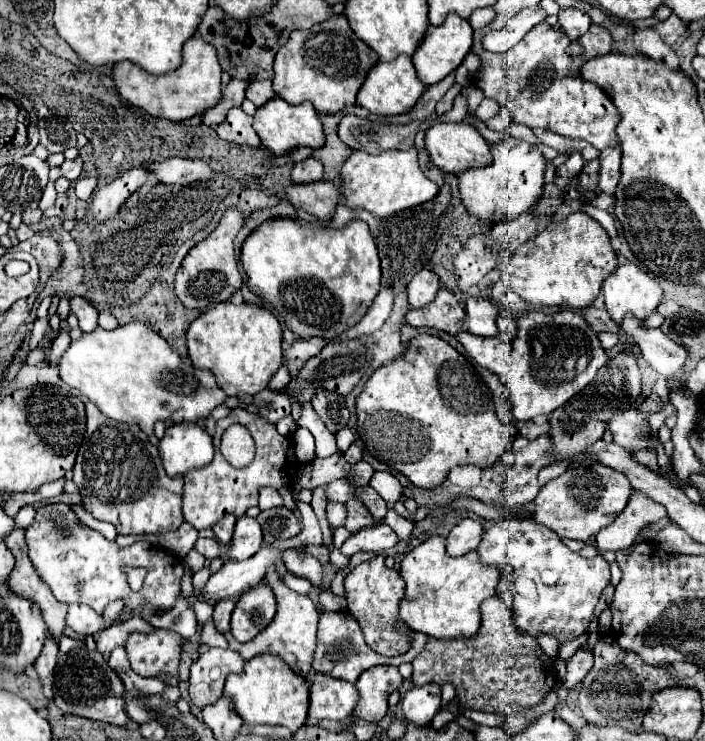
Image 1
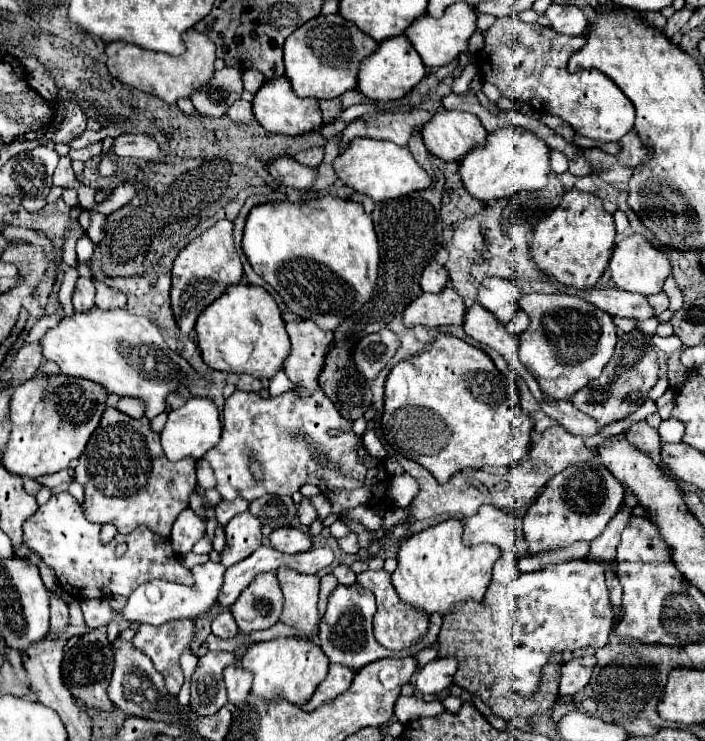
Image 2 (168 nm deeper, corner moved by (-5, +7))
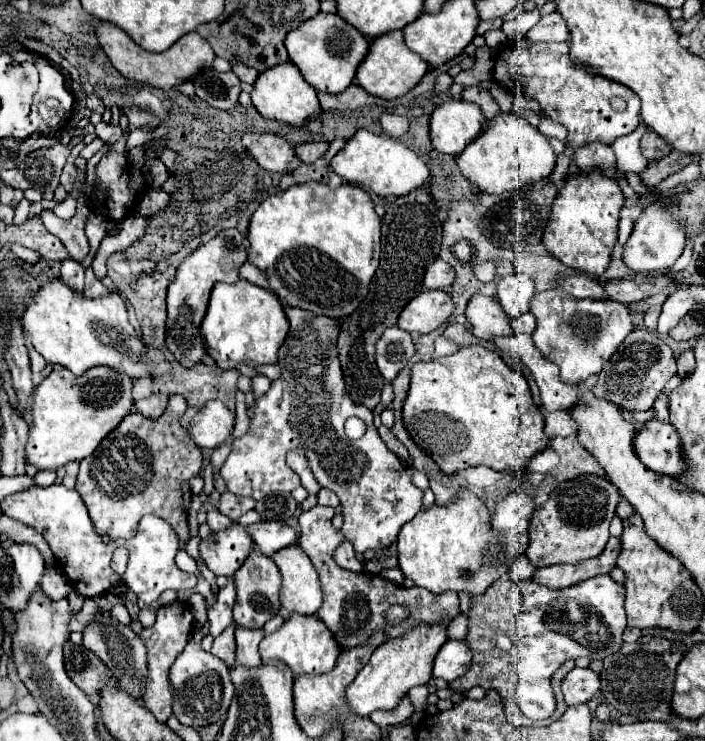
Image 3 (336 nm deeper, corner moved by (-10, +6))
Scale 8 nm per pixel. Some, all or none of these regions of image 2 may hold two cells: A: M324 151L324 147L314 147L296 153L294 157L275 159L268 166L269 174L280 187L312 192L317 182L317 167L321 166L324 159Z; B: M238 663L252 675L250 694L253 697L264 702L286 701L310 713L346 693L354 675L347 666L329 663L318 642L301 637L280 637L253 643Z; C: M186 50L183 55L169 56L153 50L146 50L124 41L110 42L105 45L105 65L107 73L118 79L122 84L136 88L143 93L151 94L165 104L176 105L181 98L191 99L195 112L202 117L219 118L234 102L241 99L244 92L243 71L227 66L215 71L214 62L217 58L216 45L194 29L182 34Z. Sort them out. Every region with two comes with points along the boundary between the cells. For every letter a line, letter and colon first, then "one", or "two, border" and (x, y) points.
A: two, border (293, 157), (304, 165), (316, 168)
B: two, border (329, 663), (325, 675), (315, 687), (309, 700), (300, 706)
C: two, border (215, 71), (210, 80), (198, 89), (191, 98)

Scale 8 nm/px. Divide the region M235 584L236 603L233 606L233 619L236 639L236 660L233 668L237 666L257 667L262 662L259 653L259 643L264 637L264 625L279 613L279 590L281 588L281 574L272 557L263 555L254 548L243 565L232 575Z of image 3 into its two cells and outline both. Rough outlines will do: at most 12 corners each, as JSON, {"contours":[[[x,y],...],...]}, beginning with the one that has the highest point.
{"contours":[[[254,548],[232,575],[234,624],[263,628],[279,613],[281,574]],[[235,626],[237,666],[262,662],[264,629]]]}

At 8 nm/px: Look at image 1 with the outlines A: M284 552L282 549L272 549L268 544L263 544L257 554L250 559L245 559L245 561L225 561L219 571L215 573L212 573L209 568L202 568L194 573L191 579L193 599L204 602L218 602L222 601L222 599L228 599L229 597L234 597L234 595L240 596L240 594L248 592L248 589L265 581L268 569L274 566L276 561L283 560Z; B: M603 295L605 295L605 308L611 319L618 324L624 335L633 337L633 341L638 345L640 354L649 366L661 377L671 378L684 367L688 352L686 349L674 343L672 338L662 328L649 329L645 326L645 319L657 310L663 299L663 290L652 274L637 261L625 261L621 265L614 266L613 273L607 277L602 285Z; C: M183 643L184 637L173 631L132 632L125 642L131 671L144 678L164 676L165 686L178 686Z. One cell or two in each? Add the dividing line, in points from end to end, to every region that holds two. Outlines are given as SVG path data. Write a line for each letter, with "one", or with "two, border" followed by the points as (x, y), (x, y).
A: two, border (212, 573), (201, 590), (193, 589)
B: two, border (644, 320), (628, 314), (619, 324)
C: one

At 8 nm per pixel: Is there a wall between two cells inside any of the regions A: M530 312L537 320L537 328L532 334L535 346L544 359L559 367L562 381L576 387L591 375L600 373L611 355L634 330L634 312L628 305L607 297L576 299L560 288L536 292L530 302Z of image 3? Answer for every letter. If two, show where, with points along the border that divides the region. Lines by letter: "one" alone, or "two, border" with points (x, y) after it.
A: one

